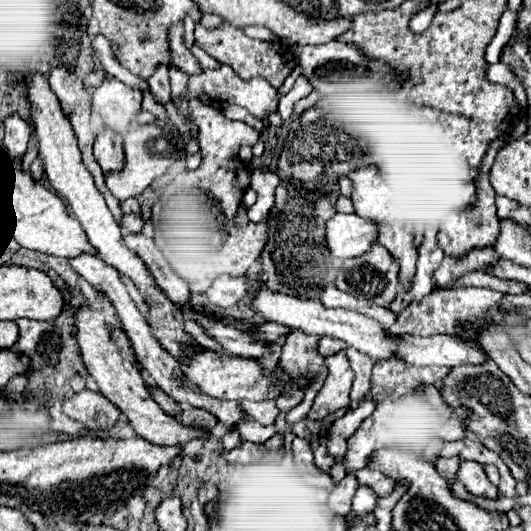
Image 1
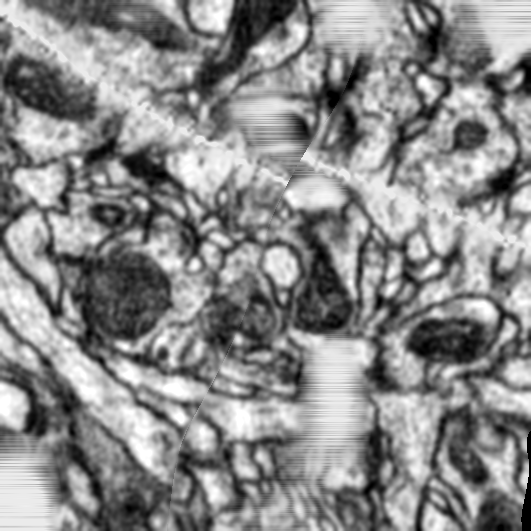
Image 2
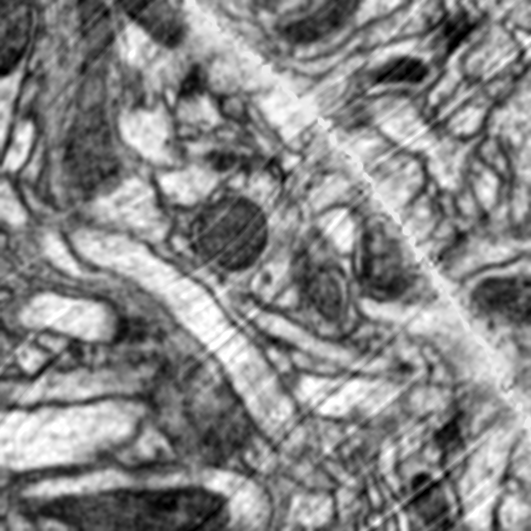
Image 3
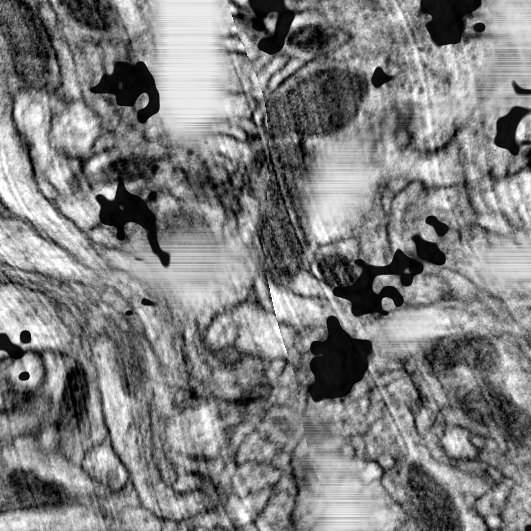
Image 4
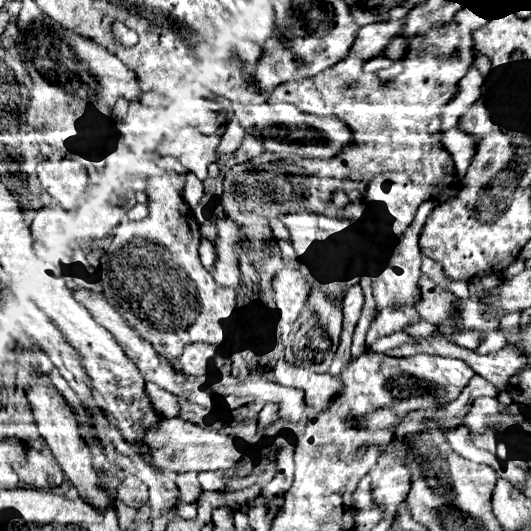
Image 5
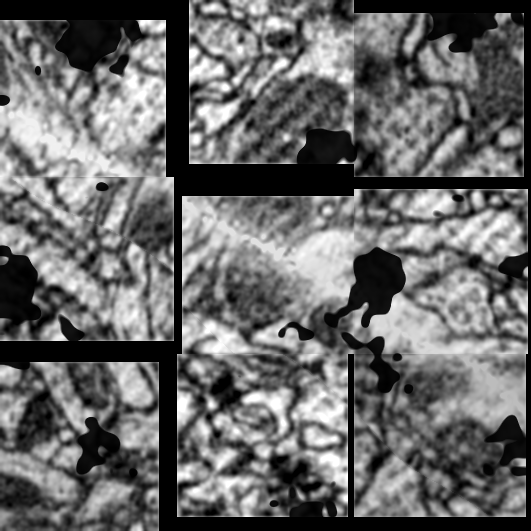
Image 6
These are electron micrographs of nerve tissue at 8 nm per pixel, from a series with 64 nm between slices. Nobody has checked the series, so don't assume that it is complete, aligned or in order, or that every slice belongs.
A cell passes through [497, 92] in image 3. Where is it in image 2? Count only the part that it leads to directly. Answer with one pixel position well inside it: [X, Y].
[417, 127]

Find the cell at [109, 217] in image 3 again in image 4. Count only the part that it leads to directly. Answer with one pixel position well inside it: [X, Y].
[63, 172]

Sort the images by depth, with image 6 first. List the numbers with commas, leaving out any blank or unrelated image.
6, 4, 1, 5, 2, 3

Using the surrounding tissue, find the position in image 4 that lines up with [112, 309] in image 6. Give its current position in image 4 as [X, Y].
[132, 297]

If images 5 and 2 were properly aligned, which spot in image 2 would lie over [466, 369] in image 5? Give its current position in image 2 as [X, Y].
[494, 309]

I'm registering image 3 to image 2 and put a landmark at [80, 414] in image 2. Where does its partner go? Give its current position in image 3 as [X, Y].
[172, 326]

